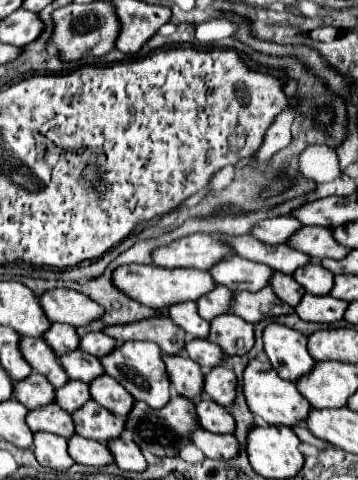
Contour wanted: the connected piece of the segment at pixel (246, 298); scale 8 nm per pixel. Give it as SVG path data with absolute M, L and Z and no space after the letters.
M270 286L258 290L258 292L234 292L232 304L230 304L230 312L234 312L236 316L244 318L246 322L258 322L266 316L278 316L278 314L288 314L294 312L292 306L286 306L286 302L282 302Z

